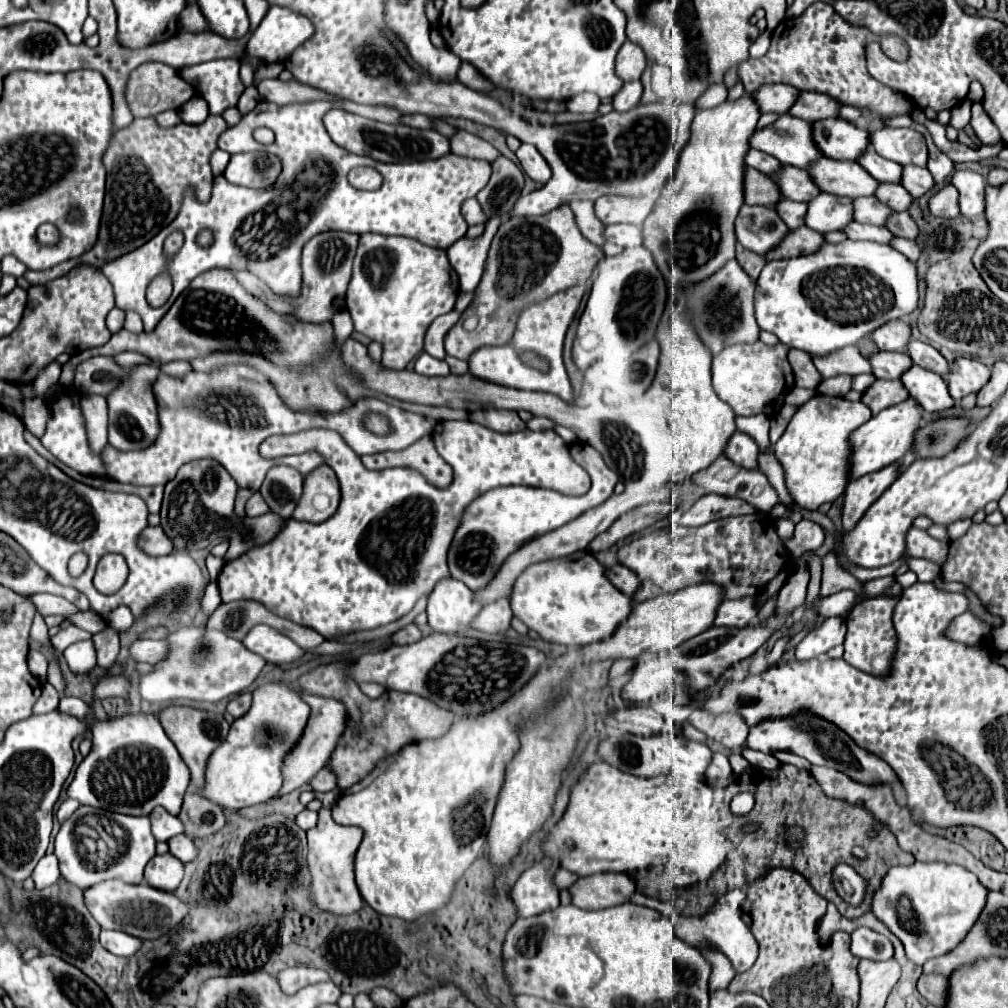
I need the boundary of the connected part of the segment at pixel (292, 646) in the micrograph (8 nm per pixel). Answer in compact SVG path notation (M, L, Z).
M266 624L254 626L244 636L242 644L248 650L252 650L254 654L262 656L266 662L272 662L276 666L292 664L304 656L304 650L296 642L292 642L290 638L286 638L284 634L280 634L278 630L266 626Z

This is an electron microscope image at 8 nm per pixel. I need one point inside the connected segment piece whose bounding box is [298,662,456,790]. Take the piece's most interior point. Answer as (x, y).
(376, 729)

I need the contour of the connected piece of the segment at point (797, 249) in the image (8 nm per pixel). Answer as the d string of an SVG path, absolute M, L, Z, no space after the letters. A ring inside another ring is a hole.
M802 226L798 230L788 232L788 236L782 240L780 246L770 250L766 254L766 260L780 260L780 258L794 258L802 254L814 254L814 250L820 250L824 244L824 236L816 230L810 230L808 226Z

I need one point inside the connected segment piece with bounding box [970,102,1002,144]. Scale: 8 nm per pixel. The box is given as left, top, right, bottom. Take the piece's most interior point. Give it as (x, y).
(988, 133)

